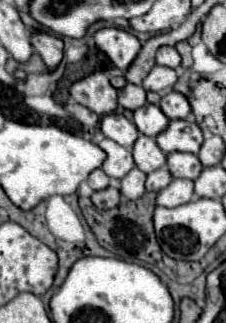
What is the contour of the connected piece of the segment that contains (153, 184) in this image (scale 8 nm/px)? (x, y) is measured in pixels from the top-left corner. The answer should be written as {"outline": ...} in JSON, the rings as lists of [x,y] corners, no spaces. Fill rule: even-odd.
{"outline":[[[158,168],[154,172],[150,172],[146,176],[146,190],[152,190],[152,192],[160,192],[164,186],[168,186],[168,182],[172,182],[172,176],[168,172],[168,168]]]}

